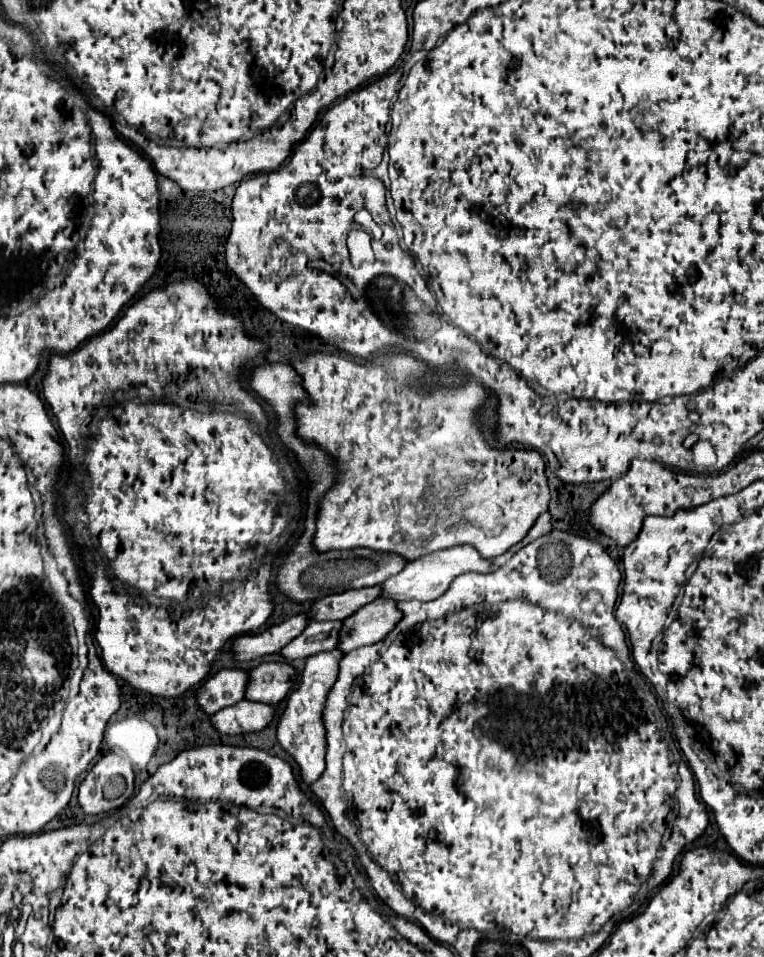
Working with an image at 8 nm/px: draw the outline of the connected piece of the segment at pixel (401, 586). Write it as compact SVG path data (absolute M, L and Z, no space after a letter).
M544 512L544 514L540 516L540 520L536 520L536 524L528 530L528 536L524 536L524 540L520 540L520 544L514 544L508 552L496 556L494 560L484 560L484 558L478 554L478 550L476 550L474 546L470 546L470 544L452 546L452 548L440 550L440 552L432 552L430 556L422 556L422 558L418 558L418 560L412 560L412 562L406 564L406 568L404 568L400 574L396 574L396 576L388 578L388 582L384 582L384 598L394 598L394 600L400 600L400 602L402 602L402 600L424 600L424 602L434 600L434 598L442 596L442 594L448 590L448 586L452 584L452 580L454 580L456 576L466 574L466 572L482 572L482 574L494 572L494 570L498 570L502 564L506 564L506 562L514 556L514 552L518 552L520 548L524 548L524 546L530 544L532 540L544 536L548 530L552 530L552 514L550 514L550 512Z

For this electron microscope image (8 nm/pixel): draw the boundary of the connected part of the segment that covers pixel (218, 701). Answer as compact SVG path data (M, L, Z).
M242 668L218 670L214 676L206 680L206 684L196 692L198 704L208 714L216 714L218 710L240 702L246 696L250 674Z

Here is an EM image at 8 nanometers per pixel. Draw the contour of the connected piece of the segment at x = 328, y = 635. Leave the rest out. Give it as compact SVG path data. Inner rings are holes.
M334 620L334 622L312 622L304 634L300 634L296 640L292 640L284 650L282 656L286 660L296 660L296 658L308 658L324 650L334 650L340 640L340 630L344 622Z

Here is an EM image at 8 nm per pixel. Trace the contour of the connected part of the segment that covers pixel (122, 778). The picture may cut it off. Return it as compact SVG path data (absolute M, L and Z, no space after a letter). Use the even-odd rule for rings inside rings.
M116 752L104 754L78 788L78 802L86 814L120 808L134 794L134 768Z

